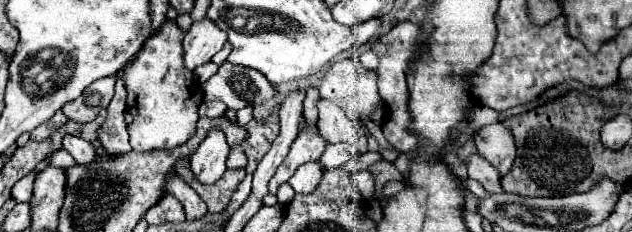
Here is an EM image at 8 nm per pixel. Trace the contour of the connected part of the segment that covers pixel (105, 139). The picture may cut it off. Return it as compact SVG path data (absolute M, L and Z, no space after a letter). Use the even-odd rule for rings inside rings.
M124 67L116 73L116 87L114 87L114 97L106 109L106 119L98 129L98 141L104 147L108 157L118 157L130 153L130 143L128 143L128 131L124 123L124 109L126 109L126 87L122 81Z

